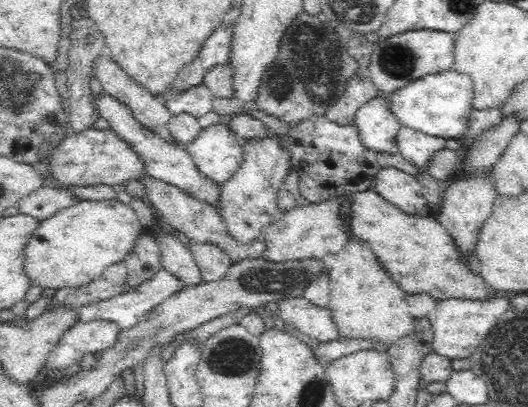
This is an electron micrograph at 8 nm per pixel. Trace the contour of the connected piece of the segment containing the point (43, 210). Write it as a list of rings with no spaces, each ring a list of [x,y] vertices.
[[[43,187],[22,197],[18,203],[18,212],[28,214],[34,218],[46,220],[54,216],[60,209],[76,202],[66,188],[56,189]]]

